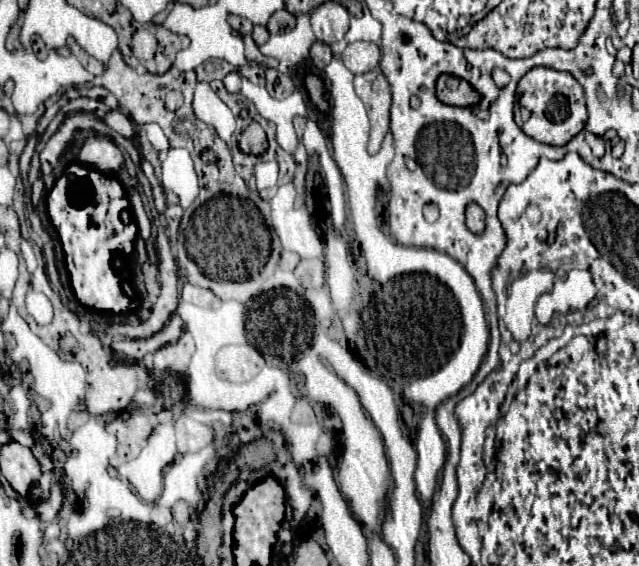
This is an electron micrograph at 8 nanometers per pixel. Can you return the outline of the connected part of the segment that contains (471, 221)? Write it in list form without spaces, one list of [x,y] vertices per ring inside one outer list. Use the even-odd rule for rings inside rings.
[[[470,202],[466,206],[466,226],[474,234],[480,234],[484,230],[484,210],[476,202]]]

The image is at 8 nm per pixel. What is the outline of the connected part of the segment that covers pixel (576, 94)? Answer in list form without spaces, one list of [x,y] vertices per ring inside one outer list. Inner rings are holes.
[[[538,66],[522,76],[518,84],[518,104],[532,112],[530,120],[520,122],[526,136],[552,146],[564,146],[586,126],[586,100],[580,82],[570,72]]]

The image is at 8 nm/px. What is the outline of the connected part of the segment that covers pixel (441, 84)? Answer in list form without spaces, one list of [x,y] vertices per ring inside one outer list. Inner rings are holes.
[[[448,74],[438,76],[436,96],[440,102],[452,104],[452,106],[474,106],[480,100],[478,92],[466,80],[448,76]]]

